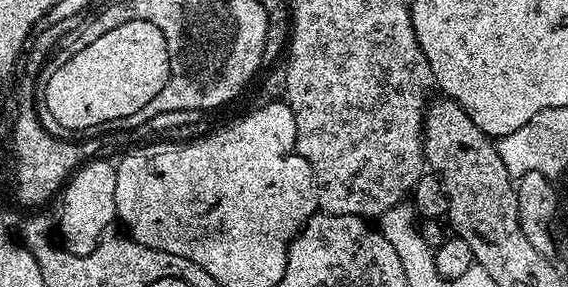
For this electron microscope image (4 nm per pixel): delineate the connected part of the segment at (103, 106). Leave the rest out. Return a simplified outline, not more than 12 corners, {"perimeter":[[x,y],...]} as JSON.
{"perimeter":[[145,24],[57,66],[41,99],[64,130],[135,112],[168,81]]}

